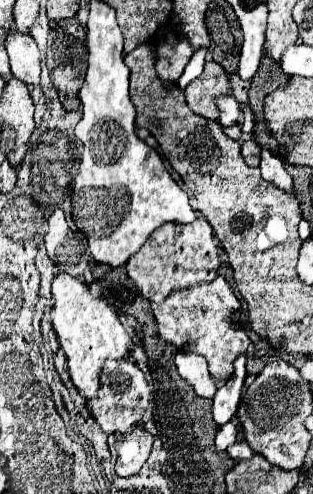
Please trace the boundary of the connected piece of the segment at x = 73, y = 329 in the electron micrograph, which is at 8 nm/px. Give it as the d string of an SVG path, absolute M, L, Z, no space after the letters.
M59 274L53 280L51 296L53 296L51 324L53 324L53 330L57 332L59 346L65 352L69 376L75 388L79 390L79 394L89 400L99 390L99 374L101 374L103 360L127 356L129 350L135 346L135 342L125 332L123 324L119 322L117 312L105 300L93 298L85 282L69 274Z

